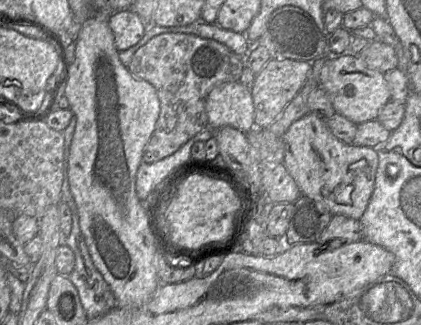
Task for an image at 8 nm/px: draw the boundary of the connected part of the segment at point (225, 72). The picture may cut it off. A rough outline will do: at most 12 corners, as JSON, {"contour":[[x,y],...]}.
{"contour":[[163,33],[130,73],[160,101],[142,161],[209,128],[205,101],[237,82],[243,57],[192,34]]}

